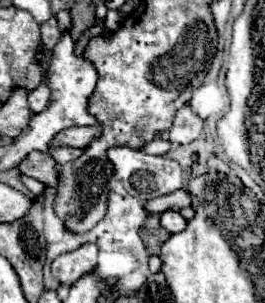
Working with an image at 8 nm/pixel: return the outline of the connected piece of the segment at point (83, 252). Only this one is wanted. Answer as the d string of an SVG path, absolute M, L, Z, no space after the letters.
M82 245L76 251L62 253L52 261L52 275L62 283L62 285L72 285L82 273L94 271L98 261L98 247L96 245Z

